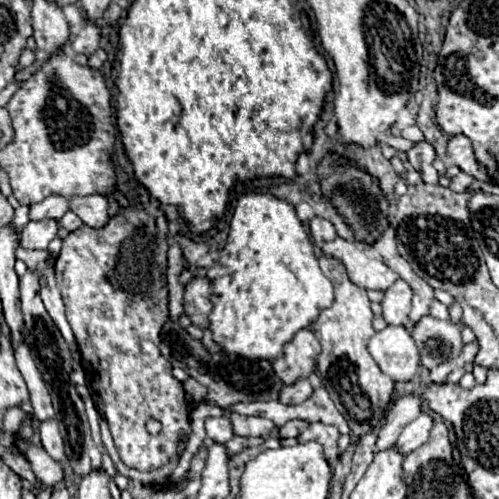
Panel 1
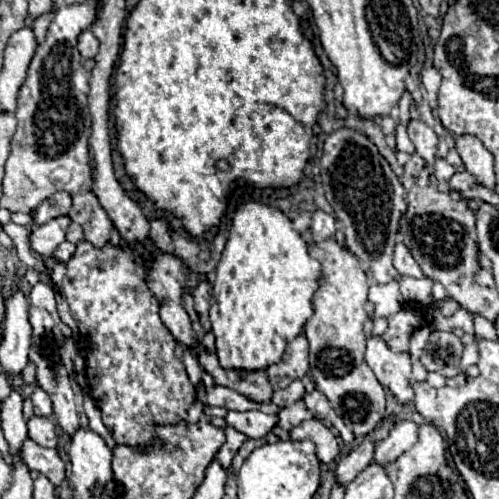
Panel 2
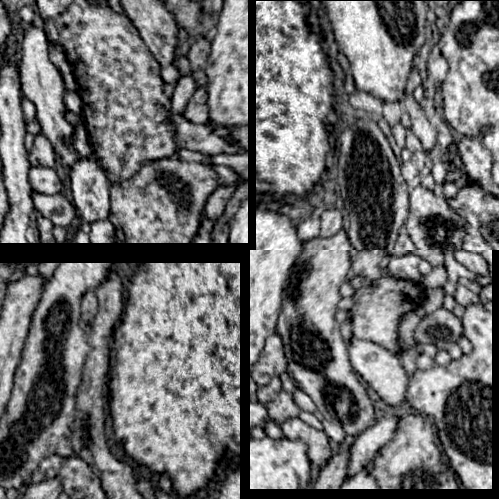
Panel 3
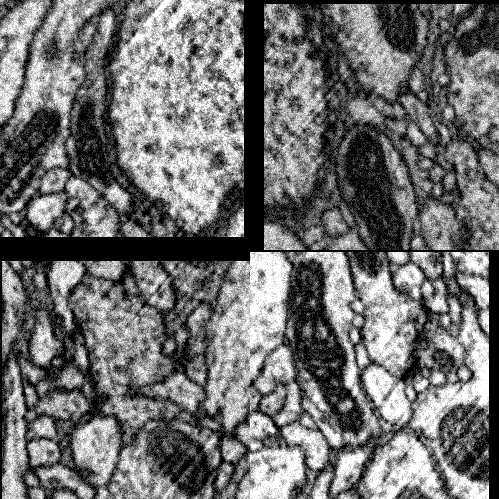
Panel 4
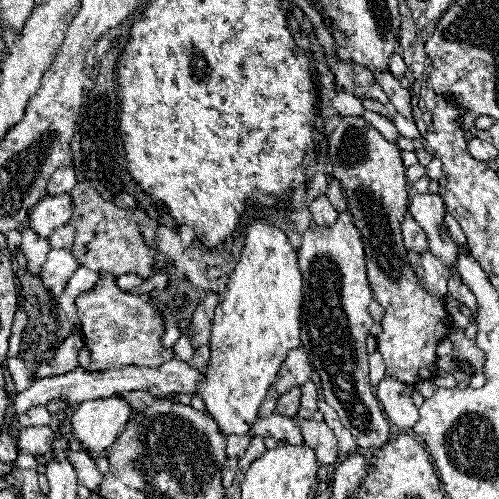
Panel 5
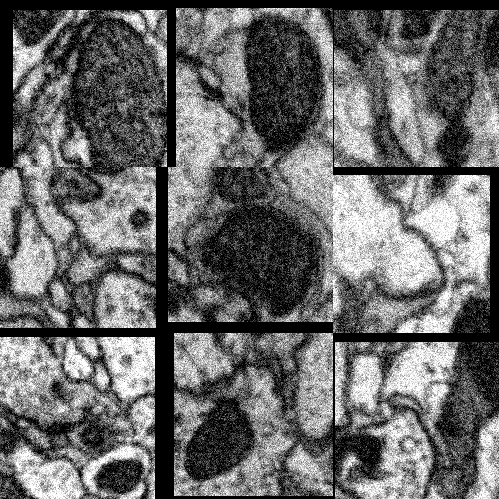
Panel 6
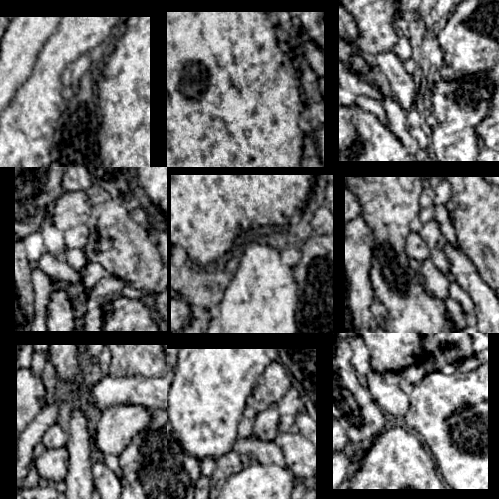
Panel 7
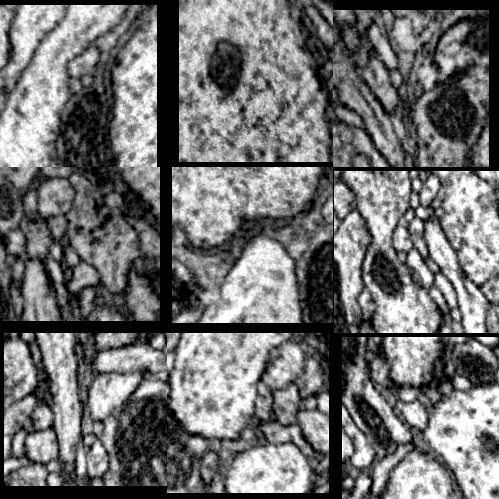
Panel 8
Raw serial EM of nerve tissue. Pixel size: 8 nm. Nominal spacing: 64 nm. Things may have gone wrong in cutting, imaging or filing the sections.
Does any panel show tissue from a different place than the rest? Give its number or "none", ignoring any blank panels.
6

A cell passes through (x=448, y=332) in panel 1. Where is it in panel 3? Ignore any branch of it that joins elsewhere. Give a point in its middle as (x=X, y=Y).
(x=443, y=327)

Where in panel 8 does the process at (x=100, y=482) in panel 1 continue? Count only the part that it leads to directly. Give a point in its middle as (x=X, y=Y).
(x=105, y=392)

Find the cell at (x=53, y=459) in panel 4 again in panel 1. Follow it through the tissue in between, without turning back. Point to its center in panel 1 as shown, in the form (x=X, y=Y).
(x=52, y=439)

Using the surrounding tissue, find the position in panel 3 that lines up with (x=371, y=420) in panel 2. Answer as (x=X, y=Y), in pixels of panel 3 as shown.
(x=359, y=414)

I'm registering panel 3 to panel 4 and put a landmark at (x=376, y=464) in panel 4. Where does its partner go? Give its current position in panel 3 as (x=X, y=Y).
(x=379, y=456)

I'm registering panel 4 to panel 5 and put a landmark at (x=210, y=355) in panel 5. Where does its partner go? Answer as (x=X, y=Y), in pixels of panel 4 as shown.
(x=201, y=367)

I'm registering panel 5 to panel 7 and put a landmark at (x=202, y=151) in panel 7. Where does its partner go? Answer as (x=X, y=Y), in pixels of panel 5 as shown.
(x=214, y=136)

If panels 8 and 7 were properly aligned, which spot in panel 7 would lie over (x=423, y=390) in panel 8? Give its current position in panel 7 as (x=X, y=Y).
(x=402, y=376)

